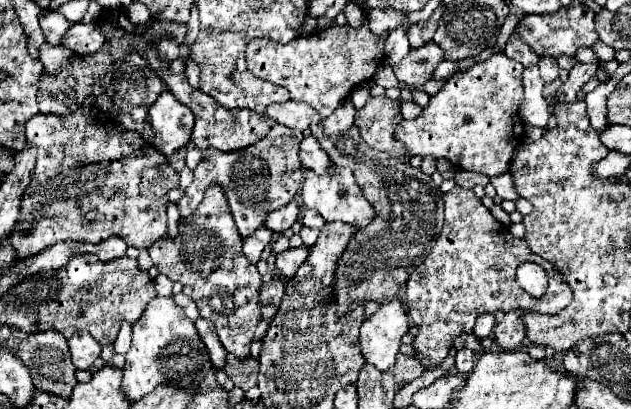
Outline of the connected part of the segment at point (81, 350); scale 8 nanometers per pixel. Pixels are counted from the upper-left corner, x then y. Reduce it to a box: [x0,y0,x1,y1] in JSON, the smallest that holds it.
[70,332,102,370]

